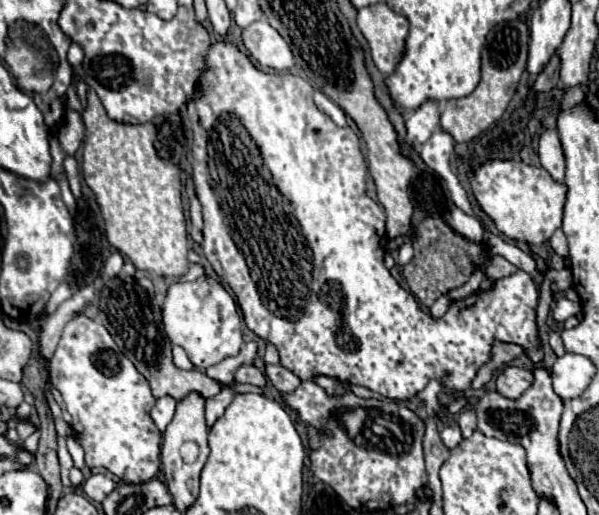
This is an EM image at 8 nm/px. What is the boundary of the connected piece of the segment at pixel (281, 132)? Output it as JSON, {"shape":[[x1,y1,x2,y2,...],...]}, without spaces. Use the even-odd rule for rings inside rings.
{"shape":[[217,40,207,56,207,66,209,70,203,74,203,90,201,96,189,102,189,116,193,122,193,180,195,180,195,192,197,198,201,202,201,212,203,212,203,254,205,258,211,262,211,266,215,268,215,272,219,274,221,282,225,286,229,286,231,290,235,290,237,294,237,302,241,306,245,324,249,326,249,330,253,330,257,336,261,336,263,340,269,340,277,346,279,356,281,356,281,366,287,368,287,364,295,364,289,366,289,370,293,374,297,374,301,380,313,378,313,376,331,376,337,378,341,382,347,384,359,384,365,386,373,392,383,394,385,398,391,400,409,400,411,396,415,396,417,392,421,392,429,380,445,380,445,386,449,392,465,392,471,388,471,380,475,378,477,370,489,360,489,352,491,352,491,344,493,340,501,340,501,342,515,342,521,344,523,350,529,354,529,358,535,364,541,364,543,360,543,352,539,348,539,340,537,340,537,326,535,326,535,284,531,280,531,276,523,270,517,270,517,274,511,274,507,278,501,278,495,282,495,286,491,290,479,290,463,300,457,300,451,304,451,308,447,310,447,314,439,320,431,318,429,314,425,314,421,310,421,306,417,304,417,300,413,298,411,292,403,290,397,280,389,274,389,270,383,264,383,256,385,256,385,248,387,248,387,234,385,234,385,212,383,206,379,202,375,202,373,198,369,198,365,194,367,190,367,164,365,158,361,154,361,142,357,132,351,126,337,126,327,114,323,114,315,102,313,102,313,86,303,80,301,76,289,74,289,72,263,72,259,70,245,52,241,52,233,42,227,40],[237,206,243,206,243,214,239,214],[225,210,229,210,229,216,247,216,249,226,253,226,253,238,249,242,251,246,251,254,247,258,247,254,243,254,243,250,237,250,237,244,231,238,229,232,229,224,225,220]]}

